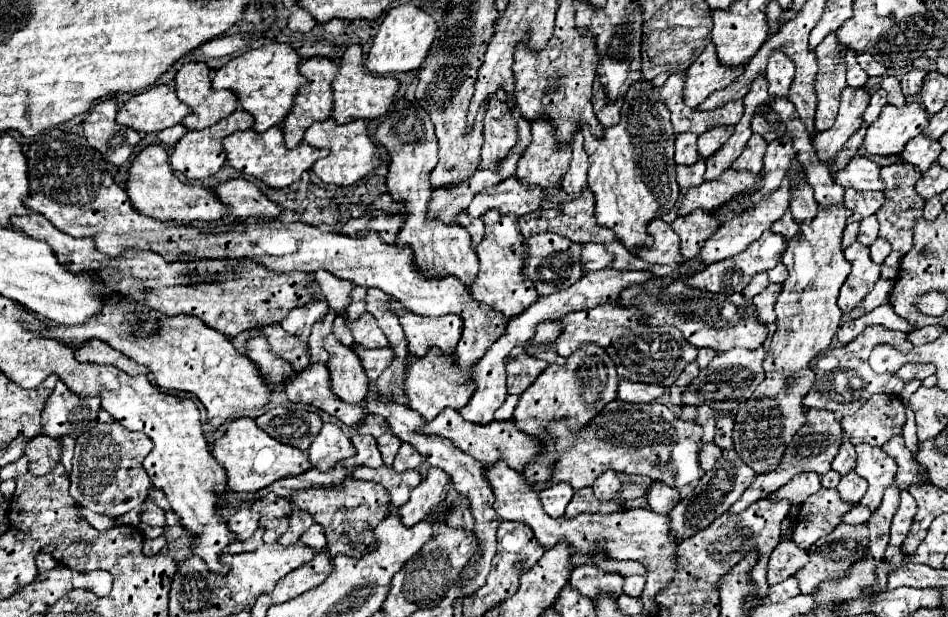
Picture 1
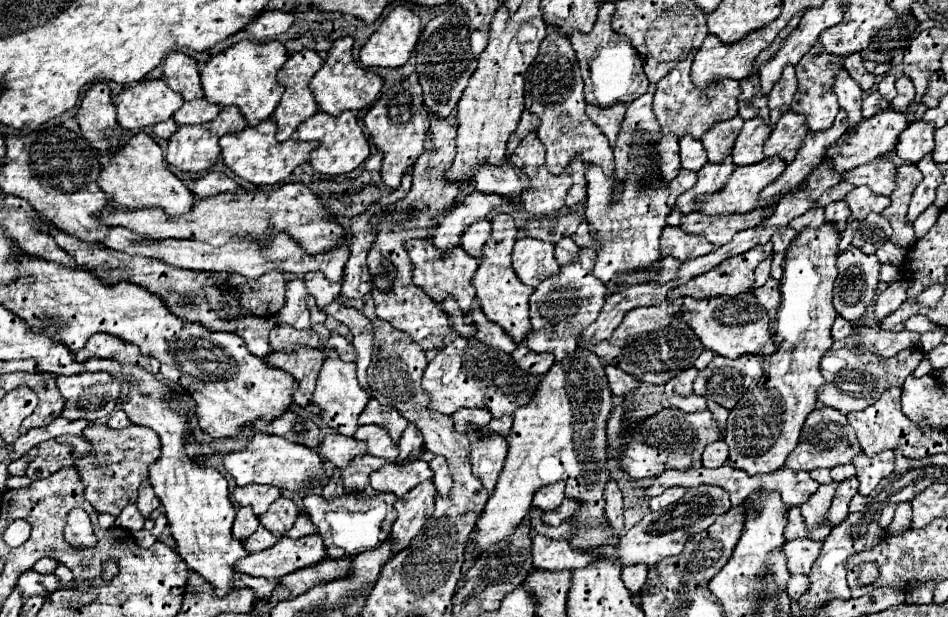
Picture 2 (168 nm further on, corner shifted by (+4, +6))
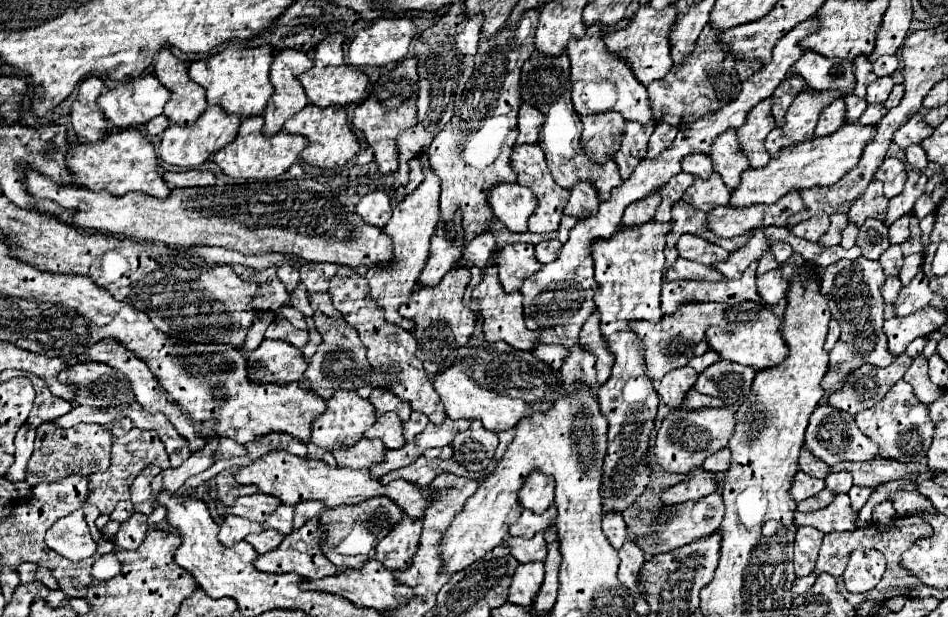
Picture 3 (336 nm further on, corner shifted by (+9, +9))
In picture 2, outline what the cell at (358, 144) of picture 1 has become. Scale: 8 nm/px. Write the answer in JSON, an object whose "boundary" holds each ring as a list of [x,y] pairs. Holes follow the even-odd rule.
{"boundary":[[[316,112],[312,118],[298,126],[300,140],[318,140],[320,148],[310,152],[310,164],[322,174],[348,174],[358,168],[370,156],[370,144],[358,126],[358,120],[352,112],[342,112],[342,116],[328,116],[326,112]]]}

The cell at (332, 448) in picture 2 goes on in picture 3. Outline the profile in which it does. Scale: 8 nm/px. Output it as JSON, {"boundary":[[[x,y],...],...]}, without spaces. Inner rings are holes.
{"boundary":[[[363,439],[353,445],[353,449],[337,449],[333,455],[339,467],[361,469],[385,461],[387,447],[379,439]]]}

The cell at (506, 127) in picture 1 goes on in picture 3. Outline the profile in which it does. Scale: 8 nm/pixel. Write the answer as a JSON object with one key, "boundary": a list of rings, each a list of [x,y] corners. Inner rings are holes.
{"boundary":[[[501,183],[491,189],[491,209],[499,221],[513,233],[527,231],[527,221],[531,213],[537,209],[539,201],[531,193],[531,189],[521,187],[519,183],[509,185]]]}

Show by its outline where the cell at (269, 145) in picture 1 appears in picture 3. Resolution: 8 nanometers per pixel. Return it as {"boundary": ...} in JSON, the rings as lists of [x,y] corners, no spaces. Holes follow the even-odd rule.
{"boundary":[[[261,115],[243,119],[235,141],[231,141],[229,145],[225,145],[223,149],[219,149],[215,153],[215,163],[221,167],[221,171],[225,175],[229,175],[229,177],[273,179],[281,173],[285,173],[293,163],[297,163],[299,153],[303,151],[303,147],[307,147],[307,139],[303,135],[289,135],[285,131],[281,131],[273,137],[265,137],[261,133],[261,125],[263,125]]]}

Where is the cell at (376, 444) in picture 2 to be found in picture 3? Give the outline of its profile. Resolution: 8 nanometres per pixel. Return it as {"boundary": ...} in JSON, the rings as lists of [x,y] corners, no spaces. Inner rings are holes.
{"boundary":[[[383,413],[377,417],[375,425],[367,431],[367,437],[379,437],[389,449],[399,449],[405,445],[405,437],[403,437],[403,423],[397,417],[397,413]]]}

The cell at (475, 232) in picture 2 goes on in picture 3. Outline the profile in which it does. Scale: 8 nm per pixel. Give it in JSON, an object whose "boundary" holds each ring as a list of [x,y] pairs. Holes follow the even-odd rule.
{"boundary":[[[483,233],[483,237],[475,237],[471,245],[465,245],[463,259],[471,261],[475,267],[481,269],[481,273],[485,273],[485,267],[495,253],[497,253],[497,243],[493,233]]]}

